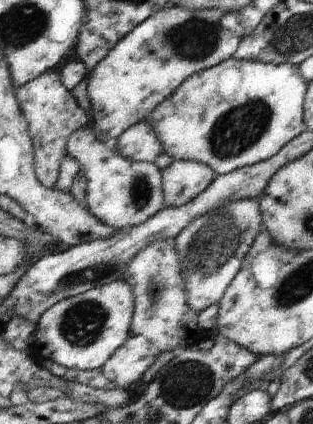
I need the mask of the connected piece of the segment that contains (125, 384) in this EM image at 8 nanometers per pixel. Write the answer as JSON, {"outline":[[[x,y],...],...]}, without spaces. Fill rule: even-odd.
{"outline":[[[131,335],[100,371],[115,388],[128,390],[131,385],[135,387],[141,382],[144,373],[155,363],[159,355],[161,353],[155,343],[151,343],[143,335]]]}

